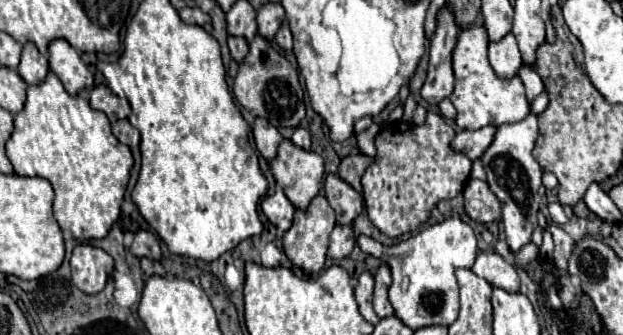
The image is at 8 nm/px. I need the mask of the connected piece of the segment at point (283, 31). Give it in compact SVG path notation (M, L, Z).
M287 23L281 25L281 29L279 29L275 41L277 41L277 45L279 45L283 51L291 51L293 41L291 41L291 31L289 31L289 25L287 25Z

